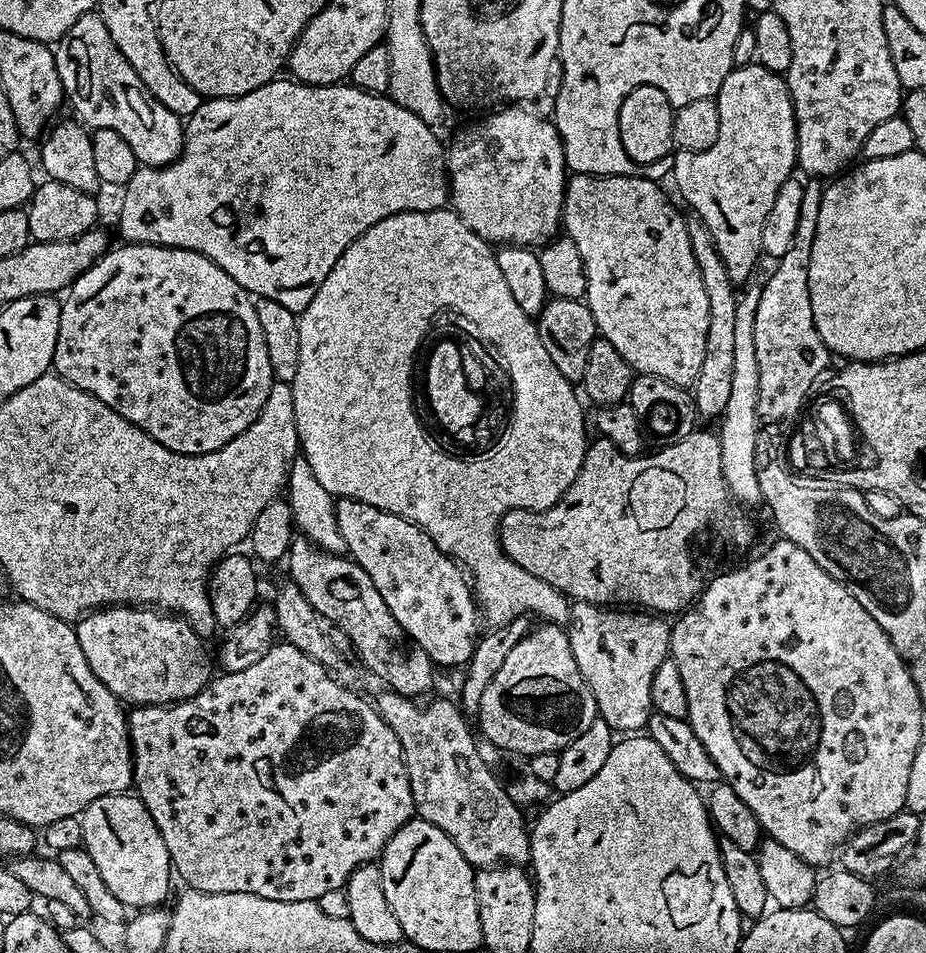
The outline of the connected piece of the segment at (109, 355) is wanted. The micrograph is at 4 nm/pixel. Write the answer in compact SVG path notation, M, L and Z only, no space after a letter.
M124 242L119 246L121 248L113 247L105 252L98 263L83 272L63 297L60 305L58 342L52 359L55 375L63 376L74 387L86 390L94 398L106 402L110 410L122 414L122 418L150 434L150 438L154 438L172 452L183 456L201 456L226 446L226 442L238 438L238 434L242 434L242 430L246 430L250 422L258 418L258 410L262 410L266 394L270 394L270 386L274 383L270 370L270 354L266 354L266 342L262 338L262 326L258 326L253 297L245 288L238 286L238 282L234 282L234 278L230 278L226 270L222 270L213 260L197 252L157 244Z

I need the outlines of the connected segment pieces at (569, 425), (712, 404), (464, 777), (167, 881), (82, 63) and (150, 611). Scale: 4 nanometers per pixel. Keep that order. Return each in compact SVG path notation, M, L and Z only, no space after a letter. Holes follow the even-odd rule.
M448 206L435 208L429 212L399 212L388 218L382 218L382 222L370 226L370 230L366 230L366 234L358 237L345 250L342 258L338 258L338 262L334 262L334 270L330 270L330 274L326 274L326 282L322 282L322 286L318 286L318 294L314 294L310 306L306 306L306 310L299 313L298 319L300 321L298 326L298 346L300 347L298 374L294 374L294 382L291 384L294 394L294 422L298 426L302 459L310 466L310 470L314 470L314 478L318 478L322 490L326 490L334 498L366 502L378 510L392 508L390 514L400 516L403 520L409 520L412 524L420 520L418 527L426 534L430 534L431 539L436 536L434 542L440 540L436 549L451 556L457 564L465 569L504 568L504 572L508 572L508 580L504 580L504 592L508 592L508 616L512 619L537 612L538 615L544 616L540 618L548 622L567 621L570 616L568 597L561 594L557 588L551 588L546 582L534 578L534 574L526 574L522 570L522 566L518 566L510 557L500 551L500 520L515 508L543 510L557 504L574 482L574 478L582 466L590 443L590 435L588 436L587 430L584 429L584 408L580 405L581 397L578 392L578 397L576 397L576 392L572 389L575 388L573 381L565 378L564 374L558 370L558 366L554 366L554 362L550 362L550 354L546 354L546 346L542 346L542 338L536 329L535 319L528 316L526 310L522 310L522 306L518 306L518 302L514 302L509 288L506 287L506 278L502 278L502 270L498 270L498 262L488 241L482 239L478 234L474 234L474 230L470 230L470 226L461 222L458 214ZM443 308L457 308L460 311L457 313L464 318L496 316L497 349L495 348L495 351L507 371L512 386L512 420L503 433L505 436L504 441L500 444L500 449L496 448L490 459L484 464L465 465L459 468L456 463L446 462L442 458L424 458L422 462L416 460L416 452L418 453L422 436L426 432L421 427L421 417L412 419L412 414L409 412L409 407L414 403L414 361L417 351L433 323L432 315L442 311ZM368 456L372 456L372 468L364 468L364 460L368 460Z
M692 218L687 221L688 237L698 270L702 274L702 286L706 289L706 298L710 306L710 326L706 330L706 354L702 354L702 370L691 385L692 400L696 403L696 415L713 422L719 421L730 402L730 389L734 382L734 314L738 299L737 285L733 284L730 274L726 274L726 265L710 238L710 230L701 220Z
M391 690L381 693L374 700L374 707L401 743L415 815L438 826L438 830L462 850L473 869L502 863L527 865L532 851L530 828L527 823L524 825L525 813L507 797L497 773L482 762L476 749L477 737L472 736L464 721L465 713L453 701L453 705L448 700L425 699L421 702Z
M103 796L90 802L79 818L84 839L82 847L94 858L94 866L98 866L98 874L102 874L106 882L106 890L114 893L114 898L128 910L161 907L174 881L174 869L166 842L162 842L162 834L139 796Z
M95 11L86 13L58 41L54 48L58 78L64 87L67 103L72 103L75 119L95 130L114 130L118 138L126 138L134 150L137 165L145 168L165 168L180 158L184 151L185 121L166 110L146 90L142 78L134 74L134 66L122 58L122 50L114 46L106 22Z
M149 606L97 608L79 617L74 627L90 670L125 705L174 704L200 693L213 677L205 641L187 621L167 611Z

